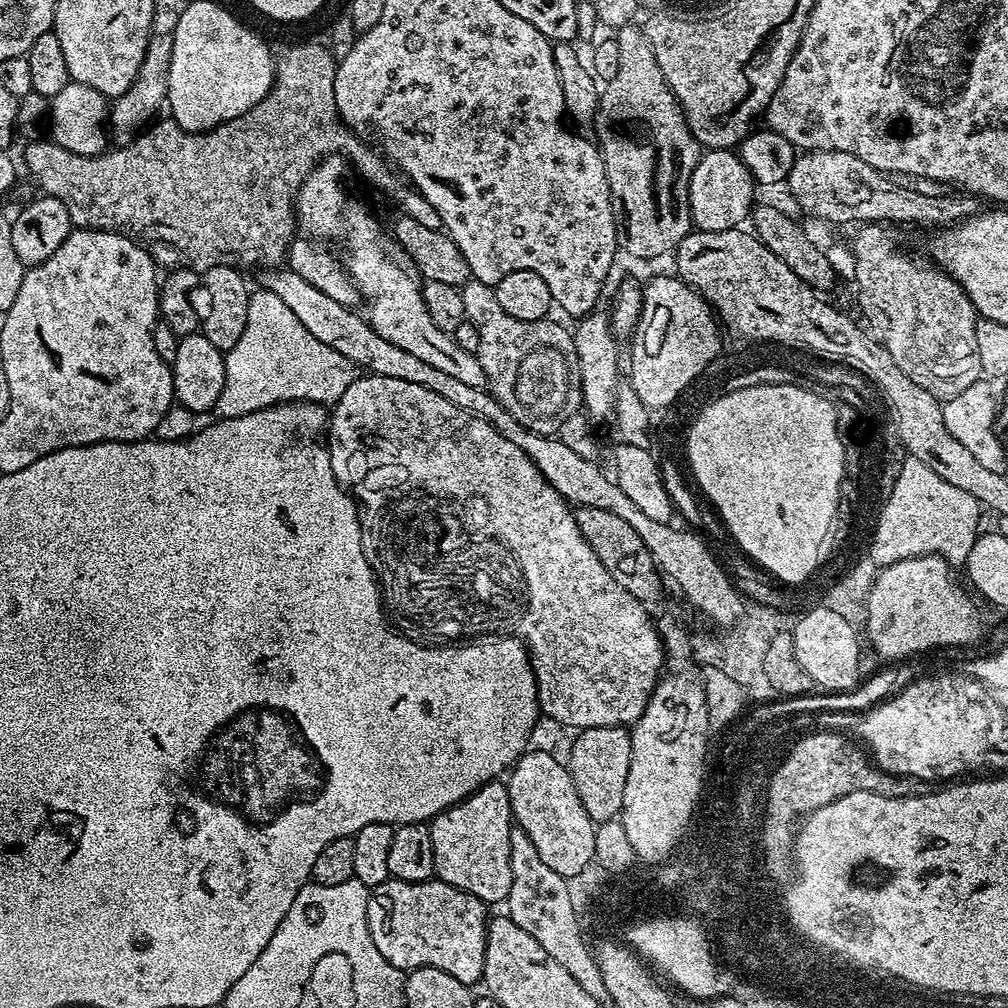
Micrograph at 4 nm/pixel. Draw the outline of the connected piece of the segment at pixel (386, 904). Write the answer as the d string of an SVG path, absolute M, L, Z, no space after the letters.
M389 878L369 891L366 918L370 926L370 938L374 938L374 946L378 946L382 958L386 958L390 966L401 970L437 968L446 970L446 974L454 974L454 978L458 978L458 982L463 984L476 986L481 983L490 912L484 901L474 898L474 894L466 894L435 878L422 882Z

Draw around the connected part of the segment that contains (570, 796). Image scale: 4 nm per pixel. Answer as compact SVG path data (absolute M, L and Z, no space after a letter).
M528 750L507 773L512 819L515 827L526 832L542 860L555 873L574 878L594 854L597 824L586 814L568 765L539 750Z

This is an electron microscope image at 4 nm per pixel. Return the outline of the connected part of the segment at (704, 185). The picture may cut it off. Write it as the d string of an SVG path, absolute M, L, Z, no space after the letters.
M727 148L705 151L690 178L688 201L693 225L702 231L726 231L741 227L749 219L754 207L752 188L752 174L735 151Z

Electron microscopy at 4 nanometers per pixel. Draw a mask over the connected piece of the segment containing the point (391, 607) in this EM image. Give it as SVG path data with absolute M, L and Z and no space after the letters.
M371 374L357 375L356 380L350 382L346 394L338 398L326 424L326 440L327 436L326 455L328 464L334 470L334 478L356 501L362 550L366 554L366 562L372 567L372 573L376 575L378 592L382 597L384 614L380 624L385 634L396 640L404 640L411 648L420 648L425 654L446 654L449 650L475 647L477 643L487 643L491 638L520 640L528 649L528 658L532 661L532 673L536 675L536 697L543 715L578 729L598 726L619 728L631 726L639 720L666 668L664 644L660 641L653 617L648 617L644 609L647 607L629 591L618 586L610 576L610 571L602 566L583 537L576 513L568 501L560 497L550 482L546 482L538 466L518 446L514 446L510 438L502 438L502 434L498 434L490 422L466 410L458 410L458 406L446 402L442 394L434 394L434 390L418 386L418 382L402 382L402 378Z

